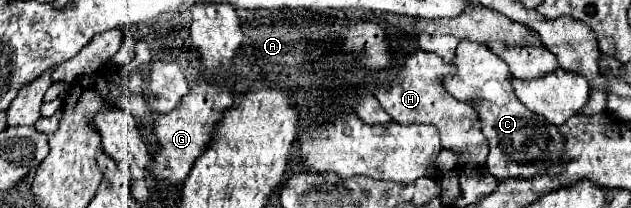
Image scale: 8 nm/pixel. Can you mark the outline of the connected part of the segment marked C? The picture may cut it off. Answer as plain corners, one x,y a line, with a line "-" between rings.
462,41
460,49
456,49
454,65
456,75
444,77
444,87
448,87
452,97
476,109
482,121
482,133
490,143
486,169
498,181
534,177
562,163
560,157
566,145
564,135
556,125
546,123
546,119
536,113
530,113
530,109
518,101
512,87
512,73
496,53
492,53
486,45

